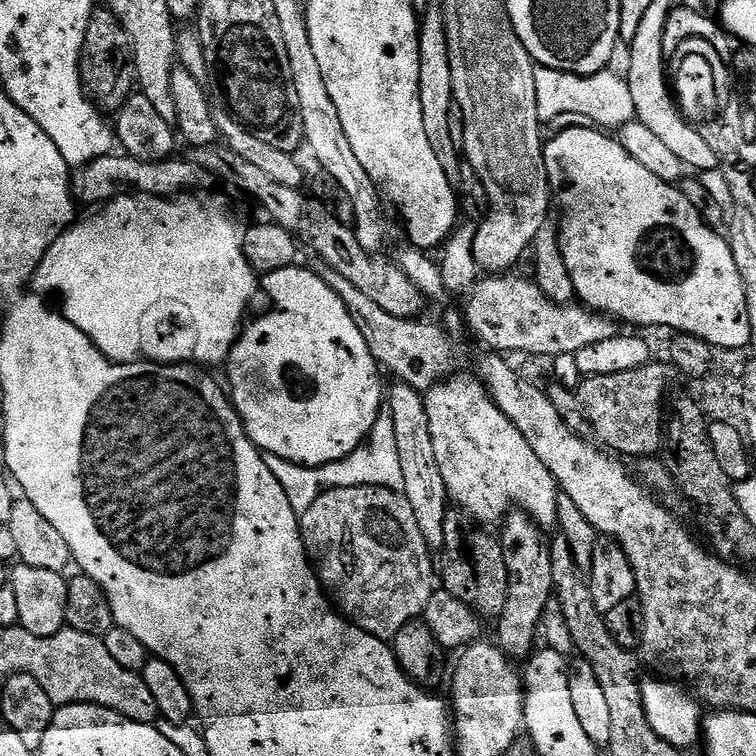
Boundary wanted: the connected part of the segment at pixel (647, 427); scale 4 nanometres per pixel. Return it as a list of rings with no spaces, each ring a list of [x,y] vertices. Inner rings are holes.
[[[649,362],[634,370],[618,371],[610,375],[594,375],[583,377],[576,389],[580,409],[583,410],[589,429],[598,436],[597,441],[609,451],[624,456],[635,458],[650,458],[657,455],[663,445],[664,425],[664,391],[667,390],[674,370],[667,363],[655,364]]]

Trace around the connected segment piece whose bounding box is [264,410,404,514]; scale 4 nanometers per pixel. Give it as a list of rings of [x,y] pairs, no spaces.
[[[387,410],[380,411],[364,443],[359,444],[349,456],[338,462],[330,462],[320,468],[308,468],[305,464],[295,464],[269,455],[264,456],[264,462],[270,468],[270,474],[274,474],[274,478],[278,480],[278,486],[286,492],[286,498],[297,514],[310,510],[310,506],[318,502],[323,492],[329,492],[335,488],[378,486],[398,493],[403,493],[404,490],[402,466],[398,458],[398,442],[394,435],[394,418],[390,418]]]

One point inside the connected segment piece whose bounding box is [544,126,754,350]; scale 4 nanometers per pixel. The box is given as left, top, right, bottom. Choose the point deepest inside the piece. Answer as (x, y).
(638, 250)

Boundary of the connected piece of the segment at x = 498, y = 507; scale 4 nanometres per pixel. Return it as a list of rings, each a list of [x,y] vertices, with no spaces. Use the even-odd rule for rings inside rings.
[[[449,375],[441,380],[440,383],[434,385],[430,391],[423,393],[426,419],[430,422],[430,439],[434,446],[434,462],[438,462],[438,470],[442,470],[442,478],[446,482],[449,501],[465,516],[471,518],[480,526],[492,526],[488,524],[499,525],[509,512],[519,510],[528,513],[542,530],[555,529],[557,527],[556,516],[558,514],[558,500],[561,491],[555,478],[550,474],[550,470],[546,470],[546,466],[542,466],[542,462],[538,459],[538,454],[534,454],[534,450],[530,450],[530,442],[526,442],[526,438],[522,438],[522,430],[518,430],[518,426],[514,426],[514,422],[510,422],[510,418],[506,418],[506,414],[502,414],[502,410],[498,410],[498,406],[492,401],[492,397],[488,395],[487,391],[475,379],[472,379],[473,381],[467,380],[464,376],[456,375]]]

